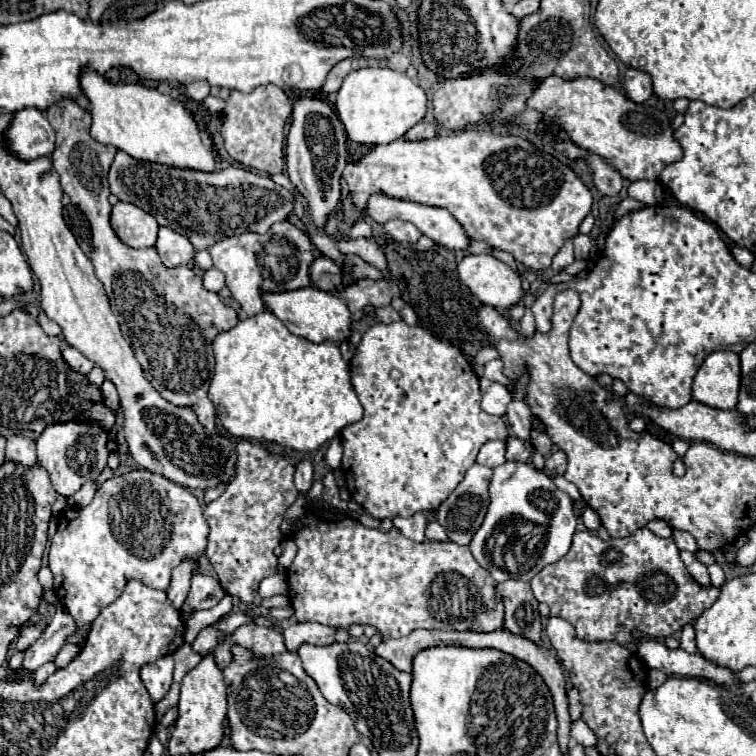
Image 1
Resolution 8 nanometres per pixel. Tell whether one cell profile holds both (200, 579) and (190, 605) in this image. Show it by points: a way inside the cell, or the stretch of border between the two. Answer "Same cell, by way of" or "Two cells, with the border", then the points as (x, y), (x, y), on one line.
Same cell, by way of (194, 592)

